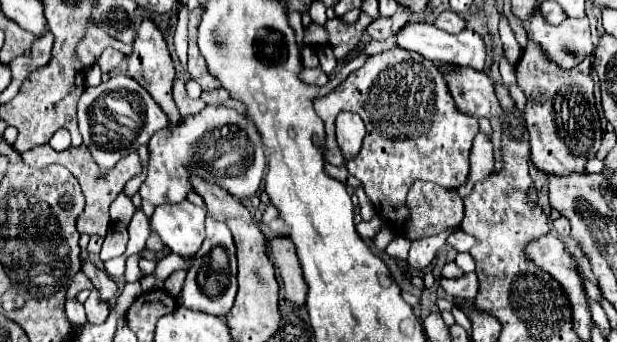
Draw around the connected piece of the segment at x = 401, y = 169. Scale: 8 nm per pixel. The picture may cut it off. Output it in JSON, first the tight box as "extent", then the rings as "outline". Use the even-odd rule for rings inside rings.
{"extent":[314,47,478,235],"outline":[[[400,47],[368,57],[368,61],[354,73],[350,73],[334,91],[314,101],[314,111],[326,125],[326,161],[332,165],[346,165],[348,171],[362,181],[368,199],[374,203],[378,215],[400,235],[400,227],[404,227],[408,219],[408,209],[404,205],[406,193],[414,181],[432,181],[446,189],[456,189],[468,177],[468,155],[472,147],[472,139],[478,133],[478,119],[458,111],[446,79],[434,61],[424,59],[414,51],[402,51]],[[342,111],[352,111],[362,117],[366,123],[366,137],[360,153],[354,159],[344,159],[344,155],[336,149],[334,121]]]}

